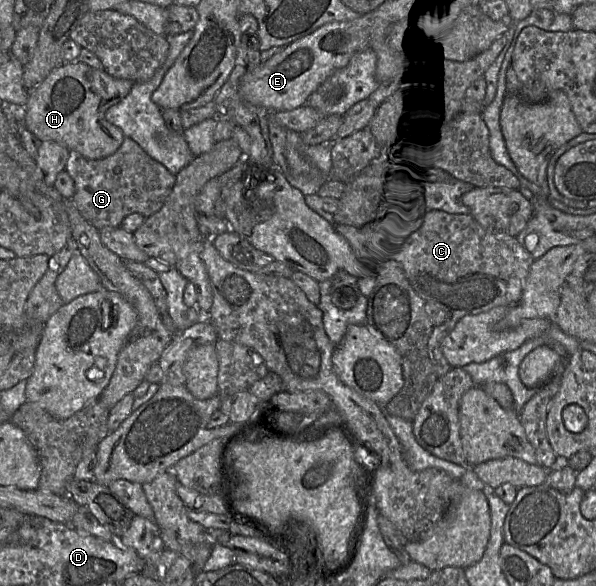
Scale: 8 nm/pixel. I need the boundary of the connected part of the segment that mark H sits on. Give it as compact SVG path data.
M63 63L53 69L36 87L28 90L28 100L19 112L22 126L41 141L52 140L74 150L89 160L99 160L114 154L125 139L122 130L105 119L106 111L121 102L134 82L109 75L82 63Z

